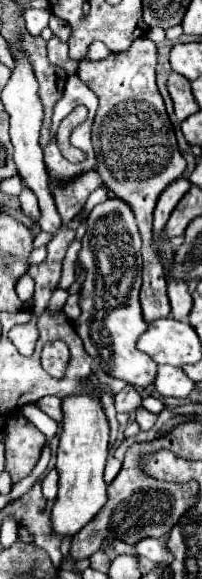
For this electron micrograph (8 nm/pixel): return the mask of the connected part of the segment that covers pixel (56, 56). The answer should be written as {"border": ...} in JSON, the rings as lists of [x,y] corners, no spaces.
{"border":[[[53,35],[53,37],[47,41],[47,53],[49,53],[49,61],[51,61],[53,65],[63,67],[67,73],[75,73],[75,71],[77,71],[75,61],[71,63],[71,59],[69,59],[69,55],[67,55],[67,43],[61,41],[57,35]]]}

